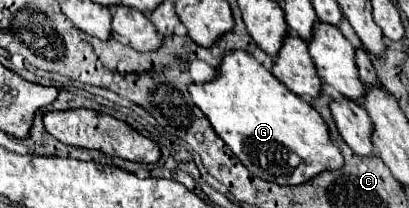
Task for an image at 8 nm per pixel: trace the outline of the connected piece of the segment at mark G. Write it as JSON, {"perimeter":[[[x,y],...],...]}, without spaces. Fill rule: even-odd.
{"perimeter":[[[247,51],[227,53],[217,77],[209,83],[191,83],[189,93],[239,161],[265,181],[301,185],[323,171],[339,171],[343,167],[343,155],[331,143],[323,117],[309,101],[289,91]]]}

